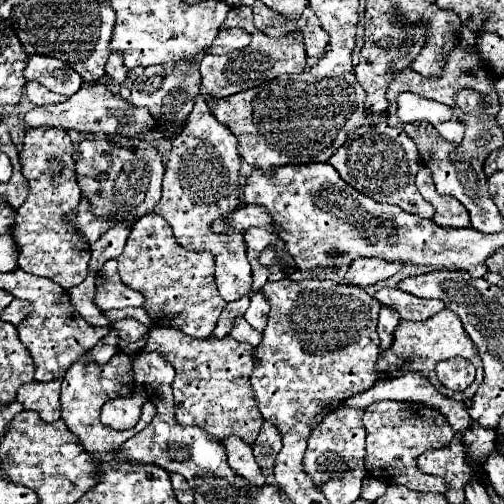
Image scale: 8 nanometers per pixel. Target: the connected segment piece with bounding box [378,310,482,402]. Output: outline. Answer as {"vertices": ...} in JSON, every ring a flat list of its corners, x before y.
{"vertices":[[444,310,422,322,404,322,402,320,394,332,392,350,388,350,388,356,380,356,380,360,378,360,378,374,380,374,380,378,396,378,396,376,406,374,408,370,420,370,434,384,436,382,436,372,434,372,436,364,442,360,454,358,454,356,462,356,462,358,470,360,476,368,476,378,464,392,454,392,454,390,448,390,446,386,440,386,438,390,444,392,444,396,448,396,448,398,464,402,464,400,470,400,476,394,476,388,482,384,482,360,476,352,476,346,464,332,460,318,454,312]]}

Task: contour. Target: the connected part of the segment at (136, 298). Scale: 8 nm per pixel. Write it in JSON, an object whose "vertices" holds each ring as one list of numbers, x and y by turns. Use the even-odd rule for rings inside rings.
{"vertices":[[108,260,104,264,104,270,96,278,96,306,100,310,114,310,114,308,142,308,144,296,140,292,128,288,116,270,116,260]]}

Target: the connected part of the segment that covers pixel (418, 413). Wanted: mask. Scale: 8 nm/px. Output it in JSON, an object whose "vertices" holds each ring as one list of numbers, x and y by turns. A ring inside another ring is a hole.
{"vertices":[[382,400,374,402,364,412,364,428,366,428,366,456,364,464,370,476,382,480,384,484,402,484,416,492,444,492,444,482,434,476,424,474,416,460,422,452,440,448,452,440,452,426,448,424,446,416,438,410,422,406,422,404,408,404,408,402,392,402]]}

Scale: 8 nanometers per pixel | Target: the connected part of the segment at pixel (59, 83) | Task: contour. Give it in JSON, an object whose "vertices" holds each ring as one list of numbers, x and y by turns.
{"vertices":[[30,56,28,66,24,70,26,80,36,80,46,86,50,92,72,96,82,86,82,76,74,72,66,62,50,58,50,56]]}

